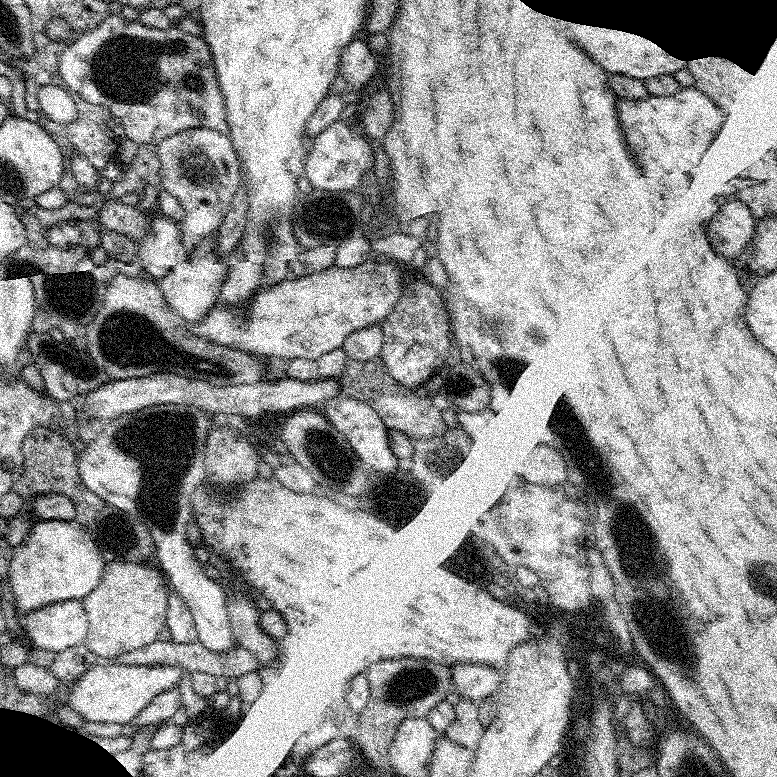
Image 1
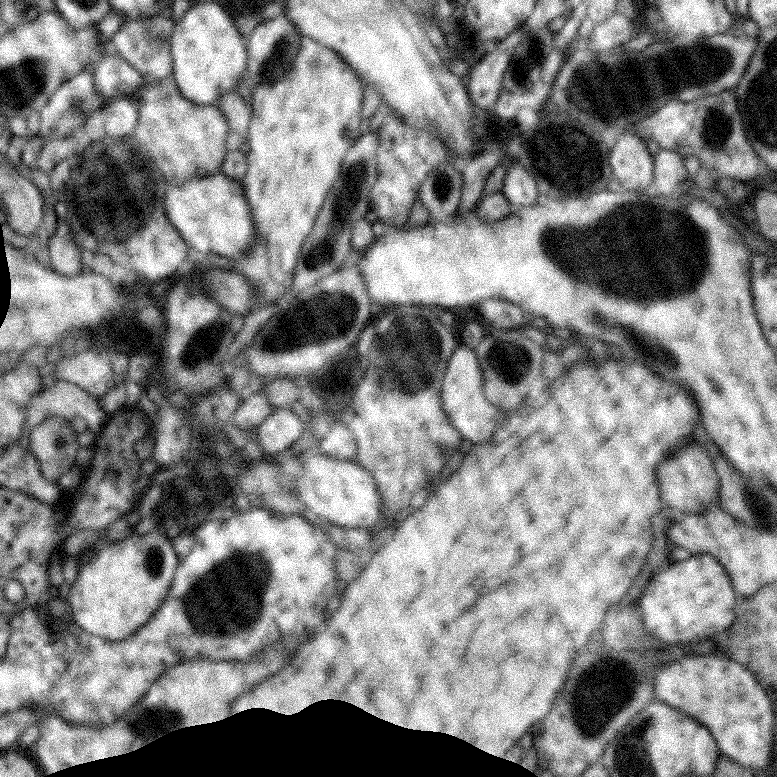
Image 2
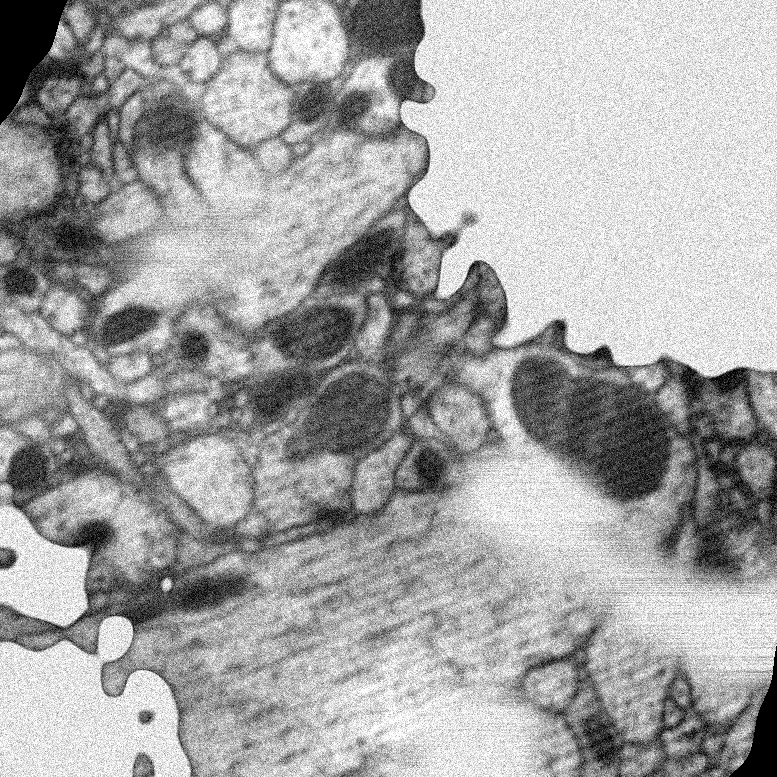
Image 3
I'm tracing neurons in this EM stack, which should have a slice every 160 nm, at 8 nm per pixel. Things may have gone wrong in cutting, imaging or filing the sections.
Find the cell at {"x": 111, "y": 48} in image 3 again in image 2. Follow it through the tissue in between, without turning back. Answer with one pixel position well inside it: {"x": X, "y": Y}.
{"x": 69, "y": 112}

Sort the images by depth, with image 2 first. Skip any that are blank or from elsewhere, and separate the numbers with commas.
2, 3, 1

